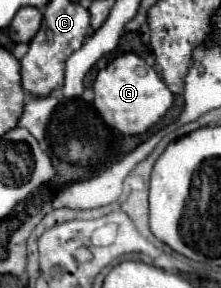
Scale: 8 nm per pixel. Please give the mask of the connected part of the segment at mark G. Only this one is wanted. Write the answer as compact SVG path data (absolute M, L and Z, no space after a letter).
M124 53L116 57L106 69L98 73L92 89L94 107L98 109L102 119L124 135L138 135L148 131L154 123L160 121L160 117L164 117L164 113L174 103L172 91L160 79L156 69L136 53Z

